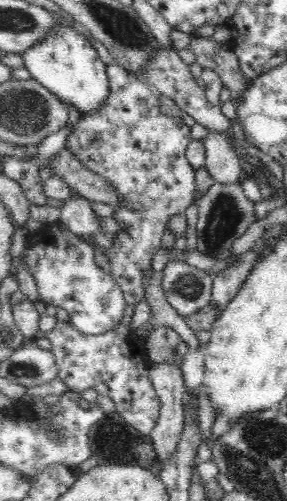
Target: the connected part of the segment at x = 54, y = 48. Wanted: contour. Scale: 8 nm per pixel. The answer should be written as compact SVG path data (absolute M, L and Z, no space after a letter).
M57 23L53 31L27 51L21 53L33 80L47 88L65 104L70 103L80 115L93 115L108 100L110 91L107 64L100 58L91 39L68 26Z

